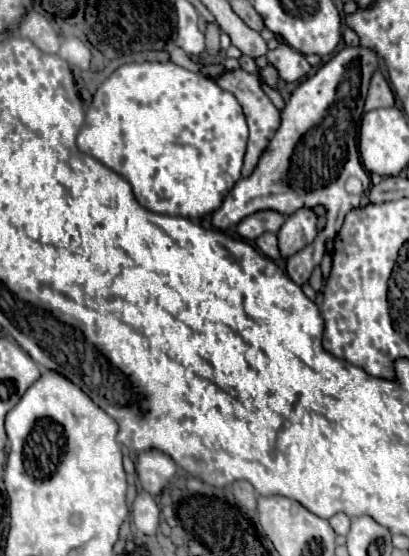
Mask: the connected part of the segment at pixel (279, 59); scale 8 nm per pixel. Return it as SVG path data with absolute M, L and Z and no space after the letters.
M280 44L276 50L270 50L266 54L268 62L278 70L280 78L286 82L298 82L310 72L310 64L306 62L304 54L298 50L292 50L288 44Z

